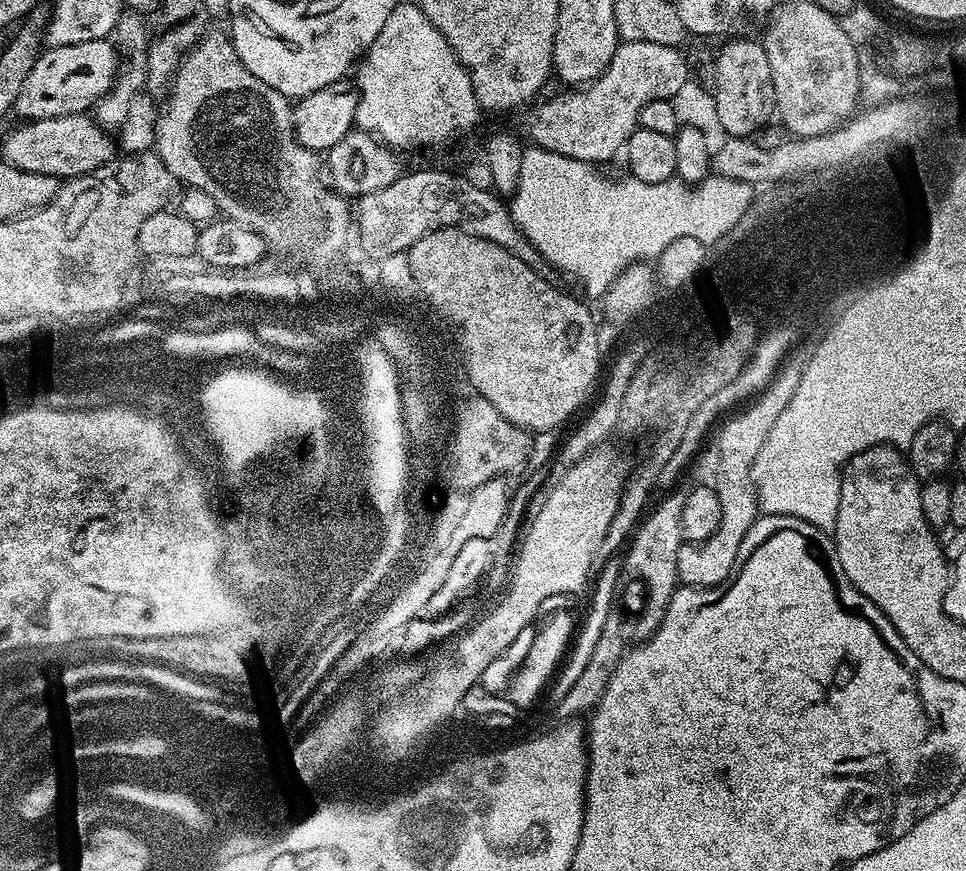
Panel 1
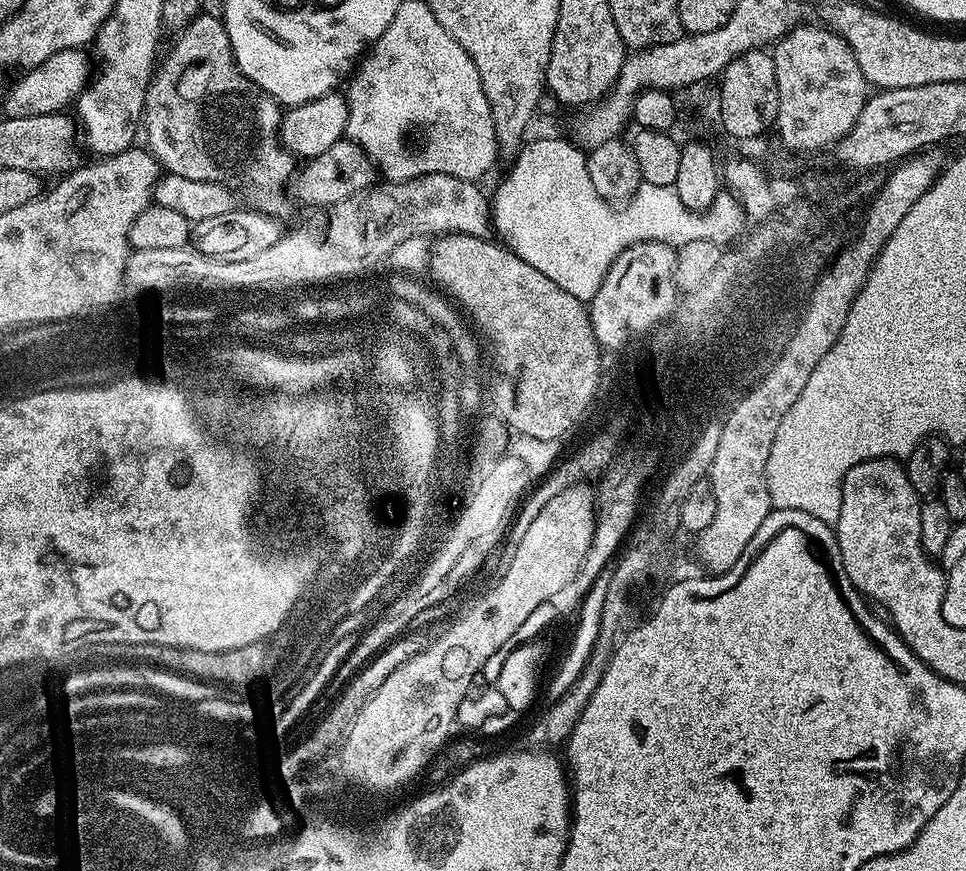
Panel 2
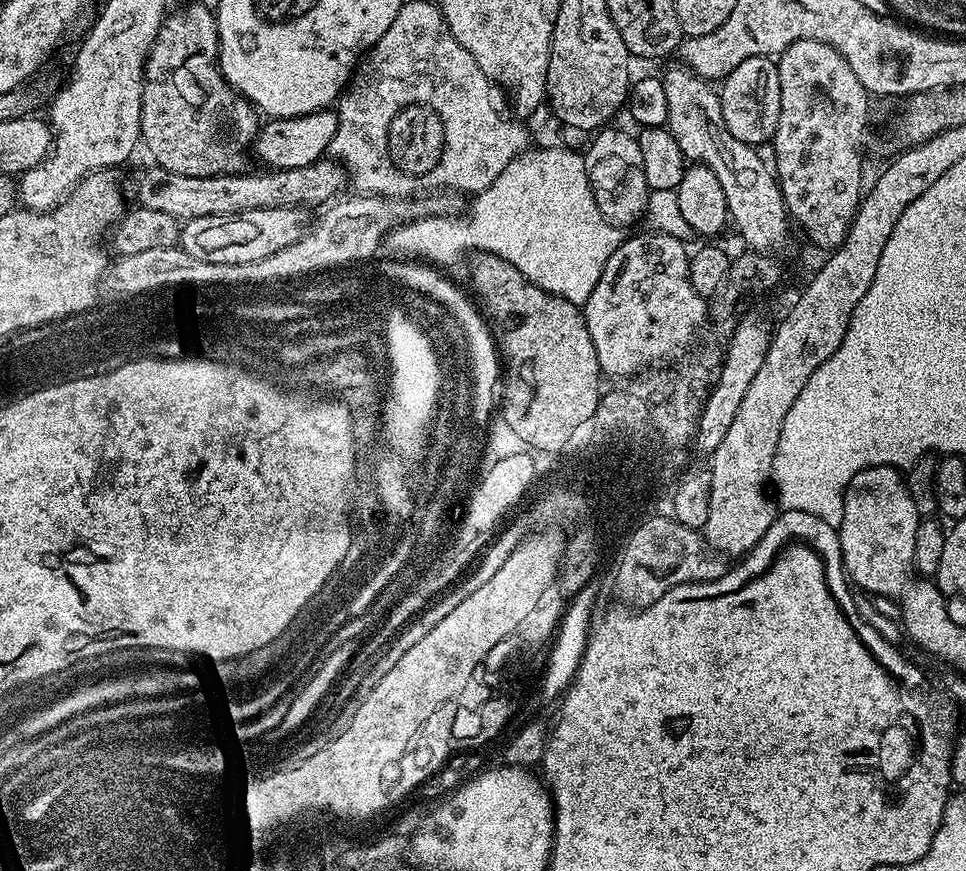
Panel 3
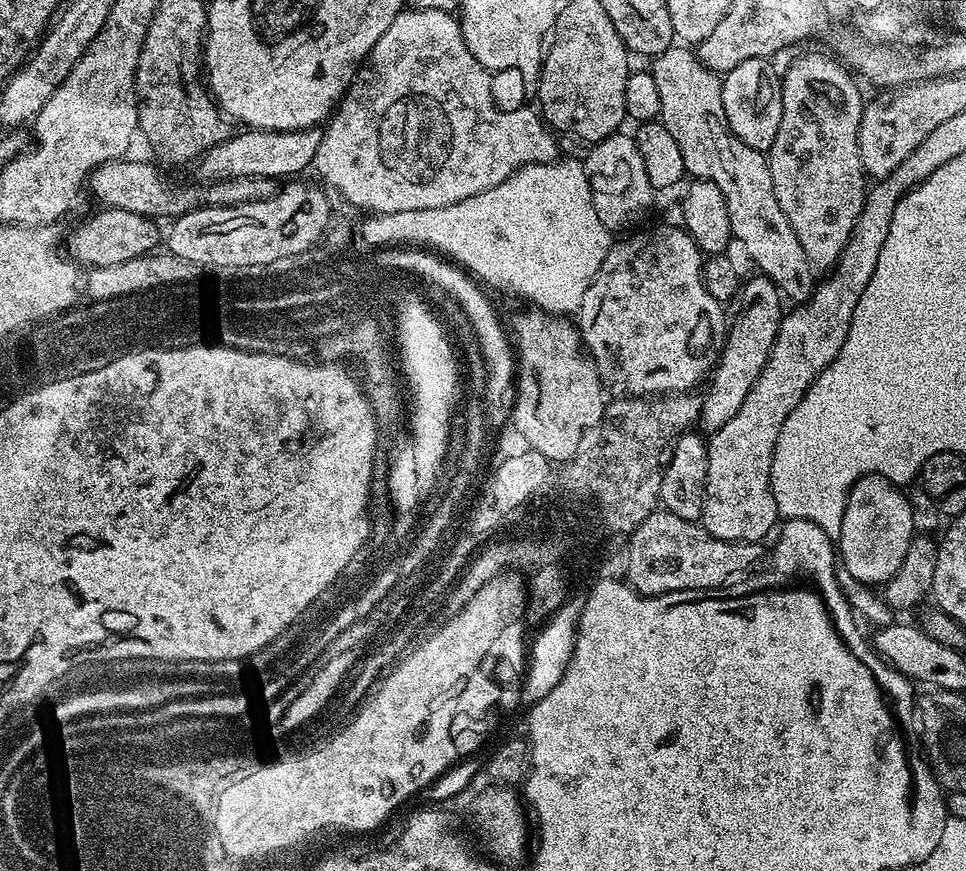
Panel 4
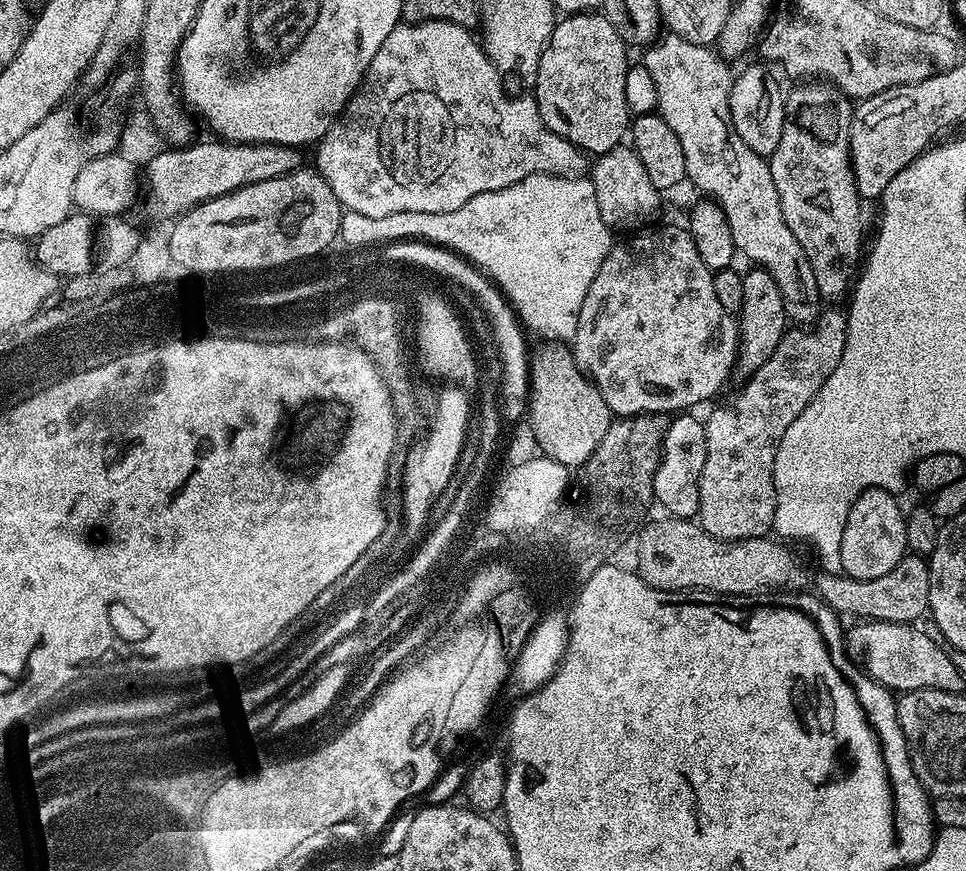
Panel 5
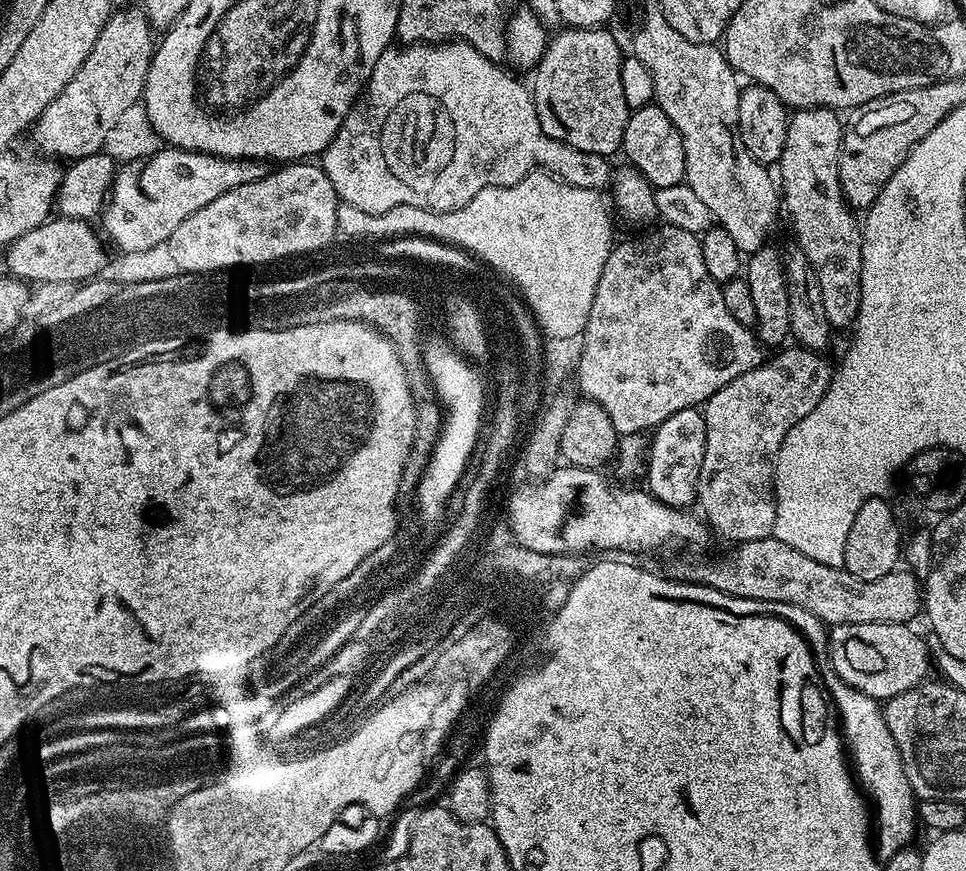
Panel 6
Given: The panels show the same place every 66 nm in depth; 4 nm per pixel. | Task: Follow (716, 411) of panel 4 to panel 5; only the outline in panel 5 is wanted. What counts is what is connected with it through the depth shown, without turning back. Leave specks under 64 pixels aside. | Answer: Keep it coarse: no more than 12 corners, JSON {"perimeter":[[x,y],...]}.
{"perimeter":[[764,267],[743,273],[734,372],[753,376],[790,328]]}

